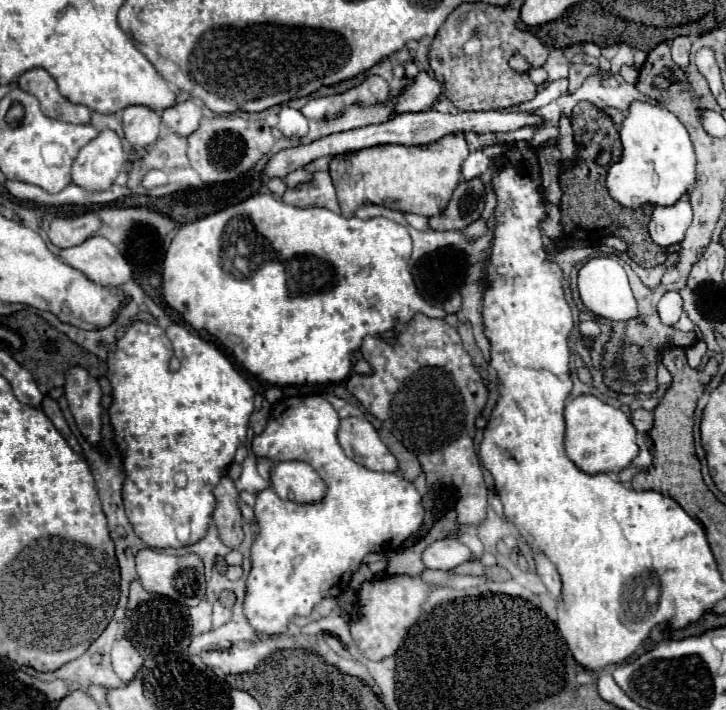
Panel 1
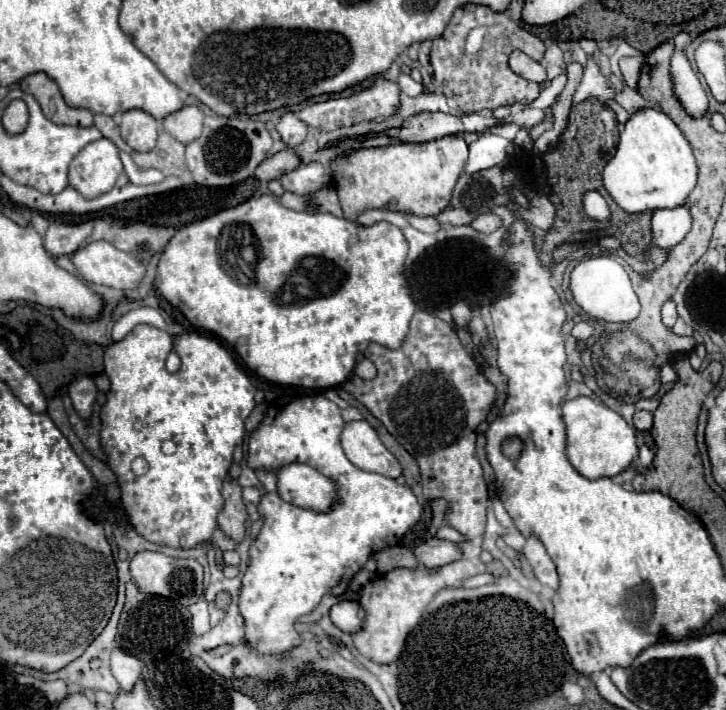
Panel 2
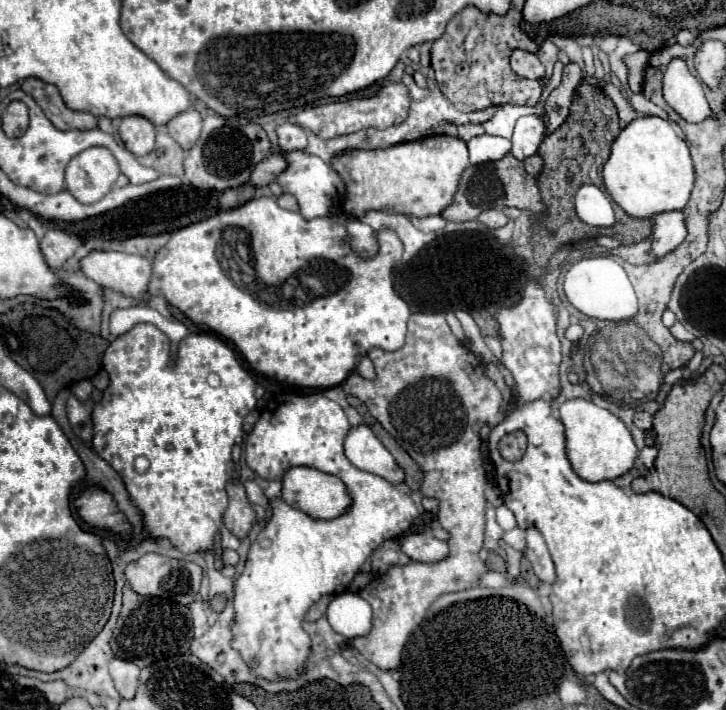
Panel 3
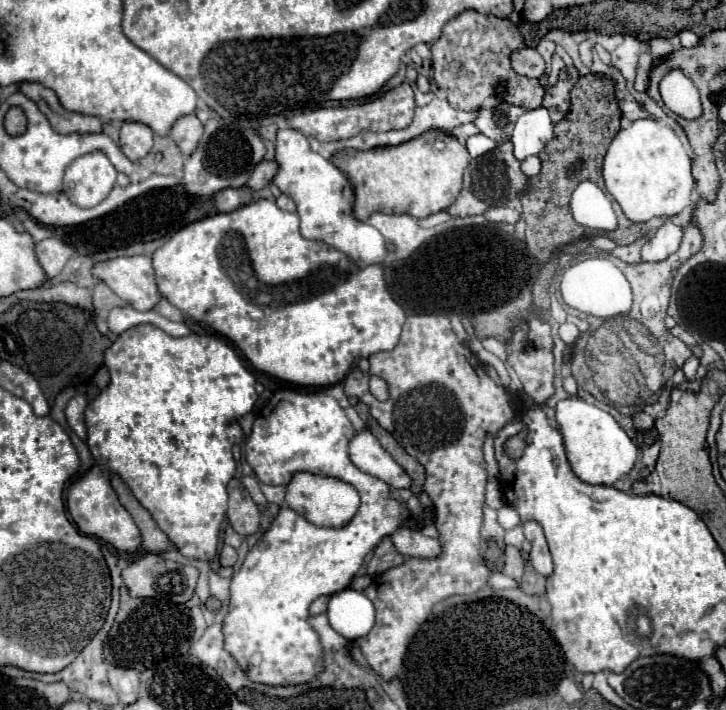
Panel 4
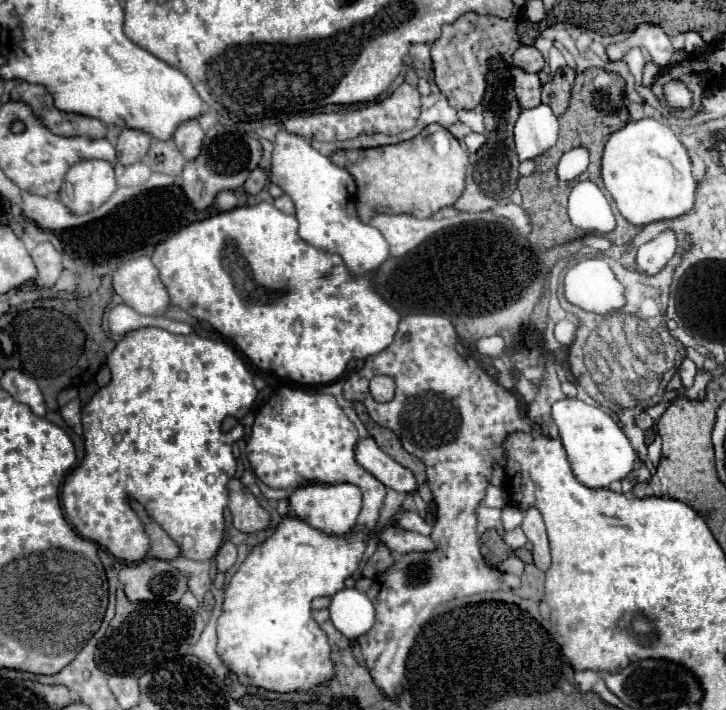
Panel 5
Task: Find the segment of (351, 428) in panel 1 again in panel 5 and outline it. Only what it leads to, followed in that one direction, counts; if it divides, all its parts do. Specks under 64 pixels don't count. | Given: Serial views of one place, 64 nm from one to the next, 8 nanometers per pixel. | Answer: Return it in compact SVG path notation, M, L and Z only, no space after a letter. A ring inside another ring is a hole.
M366 438L358 442L356 460L372 476L376 476L386 488L392 488L396 492L406 492L406 494L414 494L418 488L414 474L408 468L394 462L386 452L382 452L374 442L374 438Z

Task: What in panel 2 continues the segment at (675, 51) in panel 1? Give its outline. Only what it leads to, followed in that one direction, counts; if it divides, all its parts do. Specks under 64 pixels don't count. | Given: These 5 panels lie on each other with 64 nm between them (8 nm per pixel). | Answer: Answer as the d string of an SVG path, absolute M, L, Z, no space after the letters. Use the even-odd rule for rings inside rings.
M680 32L674 38L676 54L672 56L672 62L670 62L670 78L672 78L672 90L680 106L684 106L684 110L688 110L692 118L702 118L708 112L708 98L706 98L706 92L700 92L700 80L692 72L688 58L682 52L690 42L692 38L688 32Z

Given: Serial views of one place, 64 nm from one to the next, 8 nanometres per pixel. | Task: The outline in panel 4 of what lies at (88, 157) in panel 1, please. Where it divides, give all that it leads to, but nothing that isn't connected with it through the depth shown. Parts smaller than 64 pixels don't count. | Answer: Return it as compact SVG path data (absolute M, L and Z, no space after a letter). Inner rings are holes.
M102 152L76 158L64 174L64 194L80 208L98 206L116 184L116 168Z

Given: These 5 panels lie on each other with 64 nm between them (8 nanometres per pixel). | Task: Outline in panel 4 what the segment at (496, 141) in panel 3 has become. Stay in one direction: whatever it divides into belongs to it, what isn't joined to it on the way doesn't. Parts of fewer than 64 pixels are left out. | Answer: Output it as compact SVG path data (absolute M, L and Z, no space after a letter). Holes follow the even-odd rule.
M474 134L474 136L468 138L466 148L468 148L468 152L470 152L472 158L478 158L478 156L494 150L496 148L496 142L490 140L490 138L486 138L484 134Z

